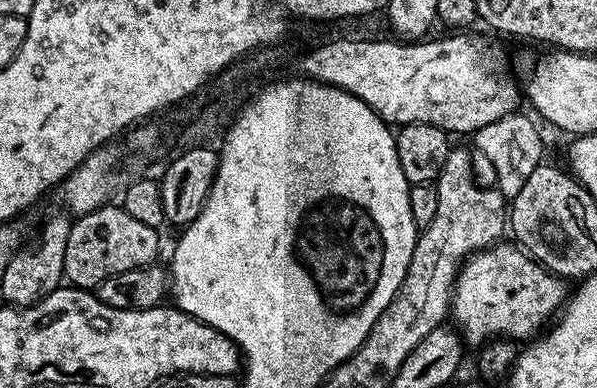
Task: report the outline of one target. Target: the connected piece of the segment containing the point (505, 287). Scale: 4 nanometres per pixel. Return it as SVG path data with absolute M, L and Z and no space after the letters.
M497 242L481 252L473 252L456 274L450 316L456 319L455 327L465 345L479 346L497 338L527 341L563 309L570 295L570 288L561 277L537 264L519 244L504 243Z

